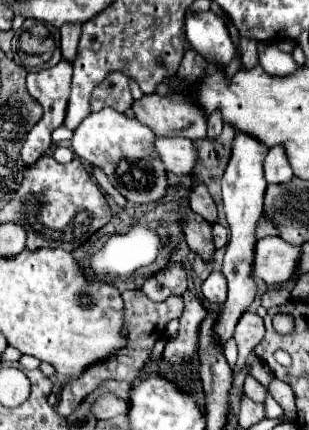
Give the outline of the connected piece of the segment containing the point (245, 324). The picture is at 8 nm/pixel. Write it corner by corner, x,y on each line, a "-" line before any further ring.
250,311
242,313
242,317
234,329
234,339
238,343
238,361
234,367
234,375
238,375
242,371
248,353
260,343
262,337
264,337
262,317
258,317
256,313
250,313

